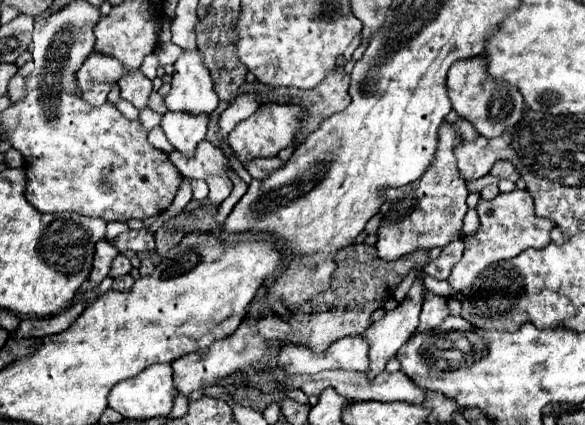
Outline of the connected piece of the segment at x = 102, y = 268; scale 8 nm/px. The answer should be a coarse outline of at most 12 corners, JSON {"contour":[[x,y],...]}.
{"contour":[[100,240],[96,244],[90,282],[98,286],[110,272],[118,248]]}

